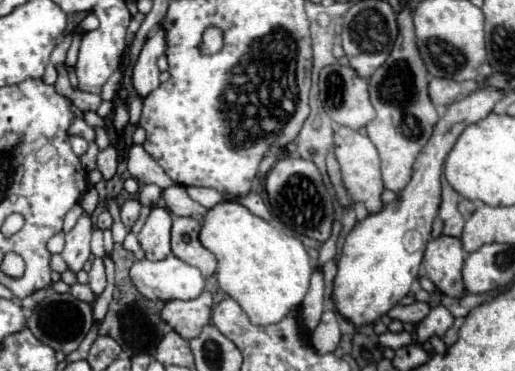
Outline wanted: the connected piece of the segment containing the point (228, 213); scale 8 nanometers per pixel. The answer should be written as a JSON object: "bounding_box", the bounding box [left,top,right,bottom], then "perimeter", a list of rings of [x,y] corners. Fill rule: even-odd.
{"bounding_box":[200,200,322,326],"perimeter":[[[238,200],[218,202],[204,214],[200,242],[218,260],[220,288],[242,306],[252,324],[266,326],[280,322],[294,306],[300,306],[322,244],[290,230],[278,218],[268,224],[258,217]],[[310,248],[316,250],[316,260],[312,260]]]}

